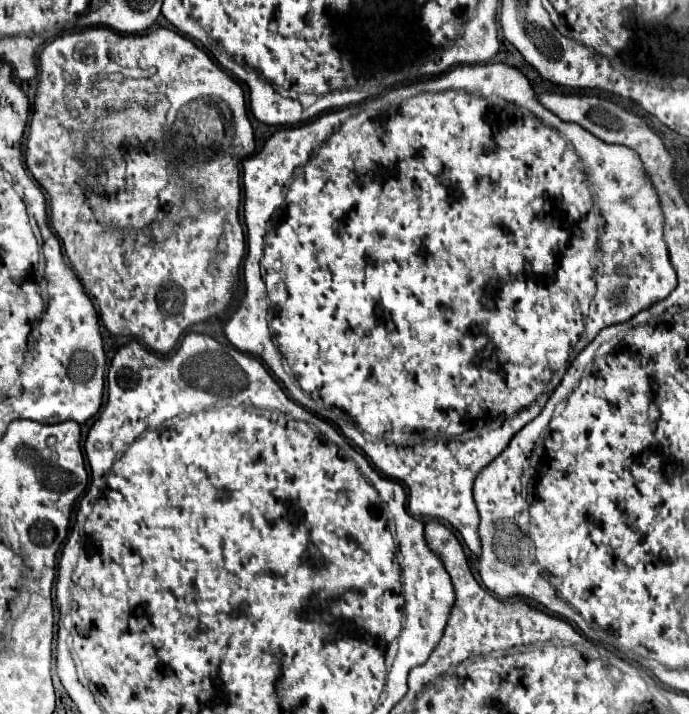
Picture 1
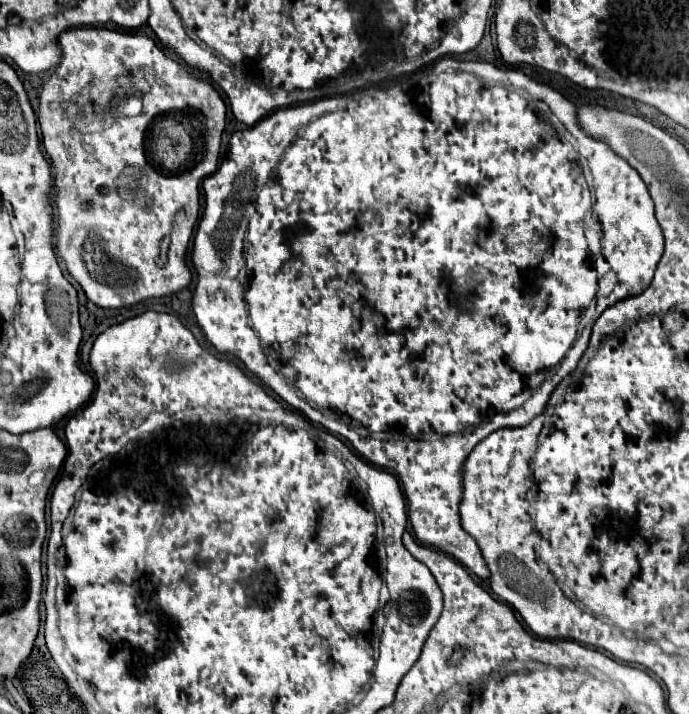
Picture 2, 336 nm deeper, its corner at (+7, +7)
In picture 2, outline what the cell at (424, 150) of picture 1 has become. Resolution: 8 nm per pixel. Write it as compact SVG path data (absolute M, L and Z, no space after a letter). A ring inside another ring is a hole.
M443 57L425 71L415 71L413 75L397 77L345 95L345 105L341 105L341 109L335 109L333 105L333 99L323 99L313 105L279 109L261 119L257 125L233 133L227 159L203 181L205 209L191 253L191 261L197 271L193 313L205 337L219 353L229 353L222 355L241 361L249 373L277 393L287 405L301 411L309 421L323 425L333 435L345 437L361 457L381 469L397 473L408 501L408 518L415 537L423 545L449 553L477 577L487 579L491 573L477 541L465 533L459 523L463 461L471 449L493 431L501 427L525 427L533 417L541 415L553 389L577 367L589 345L591 325L597 317L613 303L649 287L655 267L663 255L663 233L655 219L653 201L637 171L623 157L611 151L605 141L593 139L581 129L577 109L571 101L516 68ZM321 411L336 413L343 421L329 419Z

